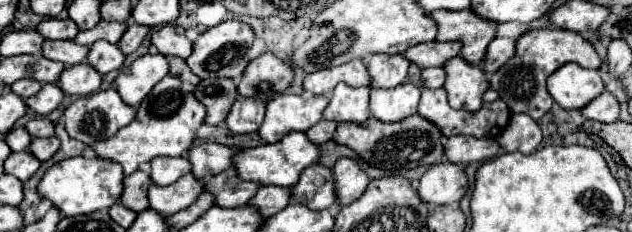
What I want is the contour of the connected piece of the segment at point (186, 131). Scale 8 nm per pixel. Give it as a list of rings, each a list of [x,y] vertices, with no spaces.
[[[165,76],[153,90],[147,94],[137,108],[137,118],[121,128],[113,138],[105,142],[95,142],[93,150],[99,158],[111,160],[123,166],[123,174],[133,174],[139,164],[151,162],[157,156],[185,156],[195,140],[195,128],[205,120],[205,106],[197,102],[191,92],[191,86],[183,84],[179,78]]]

